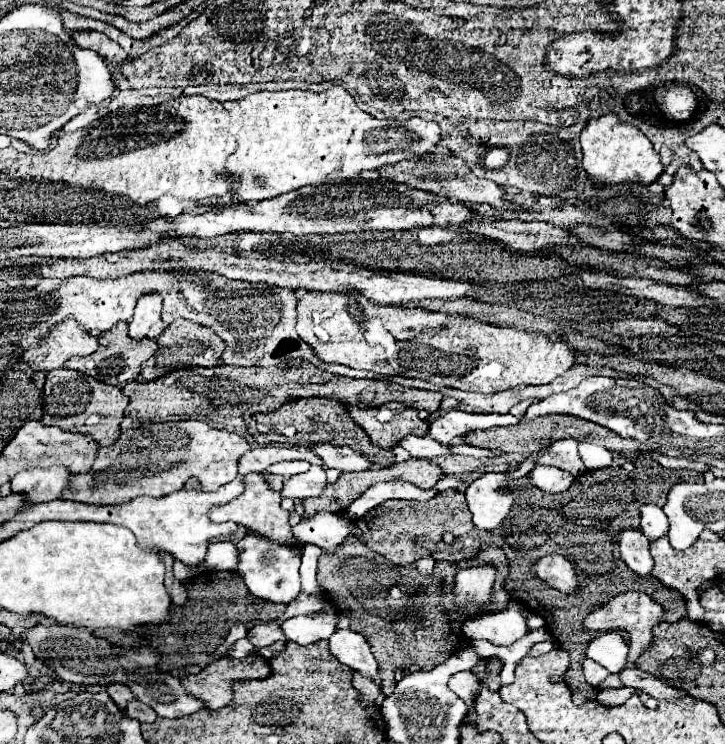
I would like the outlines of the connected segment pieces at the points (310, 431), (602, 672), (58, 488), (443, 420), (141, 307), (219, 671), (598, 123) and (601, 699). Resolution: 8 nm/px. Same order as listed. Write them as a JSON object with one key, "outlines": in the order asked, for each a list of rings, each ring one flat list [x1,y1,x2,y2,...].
{"outlines":[[[299,398,299,402,285,402,279,410,271,414,253,414,249,432,259,446,267,444,303,444,313,446,317,442,329,442,333,446,349,446,357,452,363,452,371,446,371,440,359,424,353,422,347,408,341,402,331,398]],[[585,658,585,662,583,662,583,676,585,676,587,684,591,684,593,688,599,688,601,682,607,678,607,670,601,668,599,664,591,664,591,660]],[[63,466,23,470,11,480,11,490,23,492,31,504,51,502,61,498,61,492,67,488,71,476,73,474]],[[449,410,429,422,427,436,441,444,451,444,467,434,467,430,487,430,509,424,511,414,469,414,463,410]],[[159,292,143,294,137,300,135,312,129,320,129,336,145,338,149,334,151,326,161,320,161,302,163,302,163,298]],[[257,652,249,654,247,658,243,660,237,660,237,658,231,658,231,656,223,656,215,662,211,662,209,666,205,666,199,674,183,674,179,680,181,684,185,686,185,690,197,698,201,698,207,708,211,710,219,710,223,706,227,706,233,698,233,684,235,682,245,682,245,680,263,680,271,676,271,666,265,658,259,658]],[[609,110,599,118,591,118,587,126,581,130,581,148,583,148,583,168,587,170,593,182,625,182,637,180,651,184,663,172,661,156,655,152,649,138,635,126,621,122,621,118]],[[631,688,599,690,599,694,597,694,597,702,599,702,599,704,605,704,607,708,613,708,613,706,621,706,623,702,627,702,633,694,635,694,635,690,631,690]]]}

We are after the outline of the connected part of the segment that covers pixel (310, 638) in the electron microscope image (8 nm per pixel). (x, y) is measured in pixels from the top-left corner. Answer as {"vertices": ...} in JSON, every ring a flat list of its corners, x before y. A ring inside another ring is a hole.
{"vertices":[[295,616,281,624,281,630,285,632,287,640,293,640,297,644,313,644,317,640,327,640,335,632,337,620,333,616]]}

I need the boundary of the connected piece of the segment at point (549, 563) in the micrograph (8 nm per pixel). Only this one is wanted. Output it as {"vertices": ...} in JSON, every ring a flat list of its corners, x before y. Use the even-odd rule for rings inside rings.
{"vertices":[[545,556,535,564,535,576,549,586,569,594,577,590,577,578,573,564,565,556]]}

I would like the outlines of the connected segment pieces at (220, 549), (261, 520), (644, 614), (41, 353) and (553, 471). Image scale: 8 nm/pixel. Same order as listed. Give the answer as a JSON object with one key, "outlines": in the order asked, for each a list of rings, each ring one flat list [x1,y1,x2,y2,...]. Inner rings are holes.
{"outlines":[[[215,542,205,556,209,570,235,570,237,560,239,552,235,550,235,542]],[[251,472,247,476,243,476,243,484,245,484,245,490,241,496,237,496,235,500,231,500,229,504,223,504,223,506,213,506,209,510,209,518,213,522,237,522,237,524,243,524,247,528,251,528,253,532,257,534,265,534,267,538,279,542,279,544,287,544,289,538,291,538,291,528,287,524,287,518,289,514,281,508,281,492,279,490,271,490,271,486,267,486,267,482,263,482,263,474,259,472]],[[629,590,629,592,623,592,623,594,615,594,607,604,603,604,595,612,587,614,585,620,583,620,583,628,589,630,589,632,625,630,629,634,629,656,627,656,627,664,635,664,635,660,649,648,653,626,657,626,663,618,665,618,665,610,663,610,663,606,659,606,659,602,655,602,653,598,649,598,643,592]],[[67,318,51,328,51,332,31,350,23,352,33,370,53,370,63,366,71,356,87,356,99,346,97,338,91,336,75,318]],[[535,466,531,470,531,484,545,492,563,492,571,486,573,476,555,466]]]}

